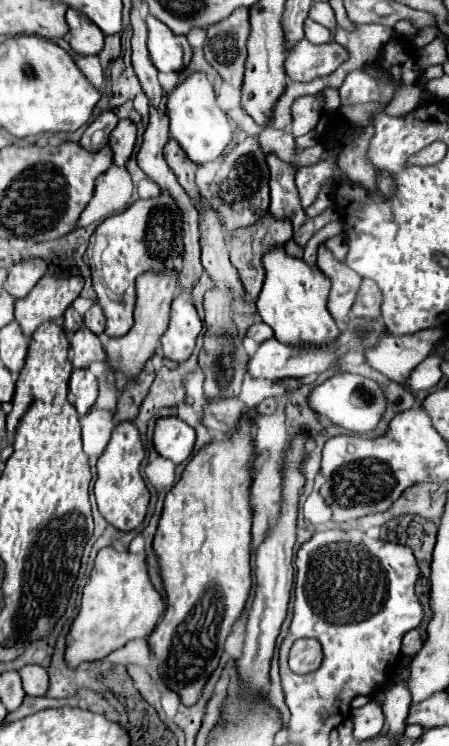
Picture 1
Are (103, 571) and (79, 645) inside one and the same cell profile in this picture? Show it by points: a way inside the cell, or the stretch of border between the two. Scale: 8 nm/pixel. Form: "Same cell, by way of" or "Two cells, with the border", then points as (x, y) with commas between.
Same cell, by way of (103, 609)

